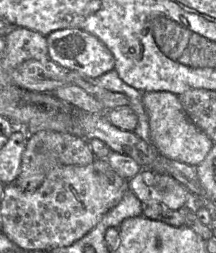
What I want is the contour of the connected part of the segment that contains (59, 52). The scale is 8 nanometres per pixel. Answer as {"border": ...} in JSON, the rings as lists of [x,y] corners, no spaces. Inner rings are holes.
{"border":[[[64,28],[45,36],[48,57],[59,66],[96,79],[115,67],[115,58],[95,35],[79,28]]]}

